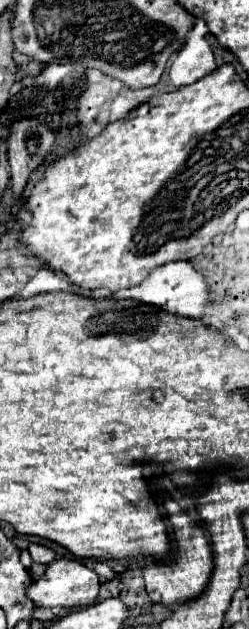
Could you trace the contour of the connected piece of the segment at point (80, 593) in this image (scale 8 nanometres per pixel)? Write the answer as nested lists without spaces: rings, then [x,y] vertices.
[[[56,559],[46,567],[46,573],[32,583],[28,589],[28,599],[38,607],[88,607],[96,601],[100,591],[100,577],[74,559]]]

